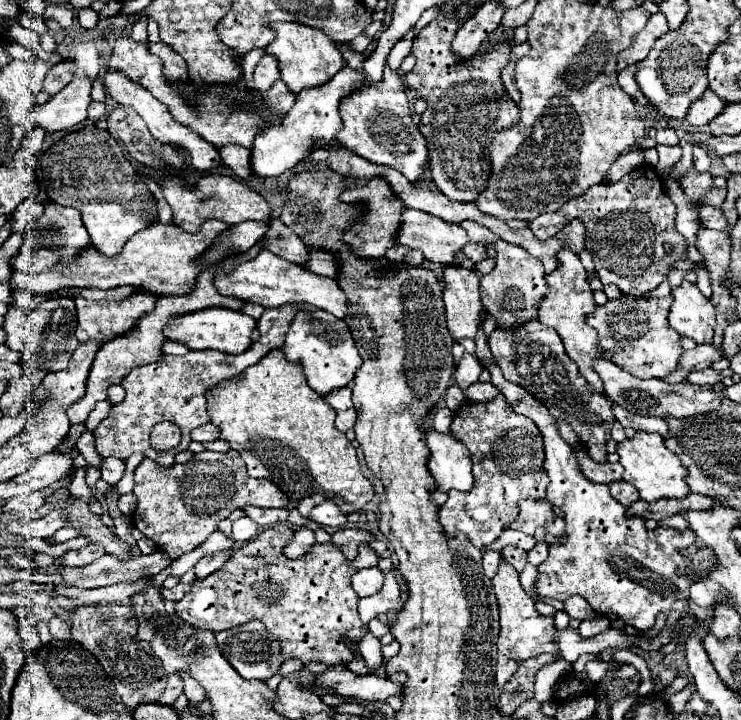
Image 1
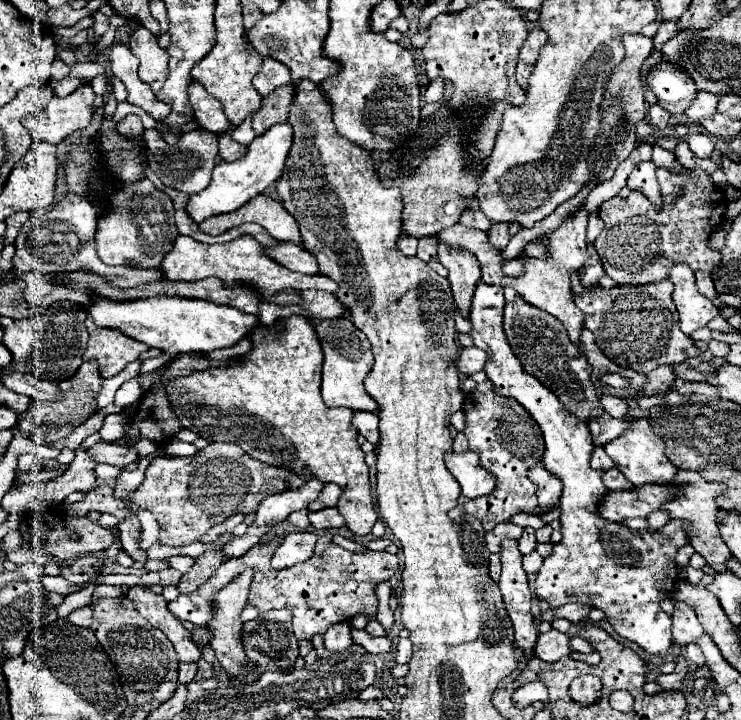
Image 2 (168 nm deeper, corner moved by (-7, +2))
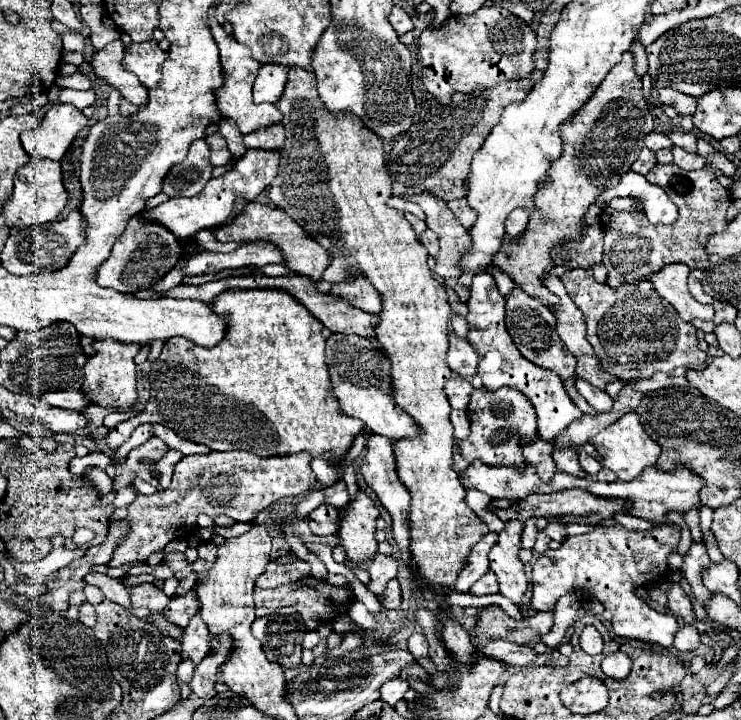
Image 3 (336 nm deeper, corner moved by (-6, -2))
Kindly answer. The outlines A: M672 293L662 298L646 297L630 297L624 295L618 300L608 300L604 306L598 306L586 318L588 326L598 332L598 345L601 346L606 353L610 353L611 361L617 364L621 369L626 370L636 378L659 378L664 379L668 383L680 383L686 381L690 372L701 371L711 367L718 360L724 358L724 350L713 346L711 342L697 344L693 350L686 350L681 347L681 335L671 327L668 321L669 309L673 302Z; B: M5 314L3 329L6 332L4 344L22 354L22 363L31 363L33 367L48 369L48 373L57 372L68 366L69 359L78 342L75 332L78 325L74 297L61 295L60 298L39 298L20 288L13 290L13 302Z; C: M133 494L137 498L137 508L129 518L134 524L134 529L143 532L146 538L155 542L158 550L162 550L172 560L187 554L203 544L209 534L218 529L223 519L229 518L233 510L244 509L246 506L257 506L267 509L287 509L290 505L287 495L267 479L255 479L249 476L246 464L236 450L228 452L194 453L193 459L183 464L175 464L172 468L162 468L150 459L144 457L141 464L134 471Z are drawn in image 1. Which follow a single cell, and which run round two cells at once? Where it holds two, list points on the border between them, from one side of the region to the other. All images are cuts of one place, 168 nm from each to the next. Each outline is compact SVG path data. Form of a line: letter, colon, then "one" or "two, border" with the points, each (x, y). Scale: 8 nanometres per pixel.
A: two, border (684, 351), (676, 369), (671, 371), (664, 379)
B: two, border (40, 298), (36, 306), (29, 309), (24, 309), (18, 305), (11, 305)
C: one

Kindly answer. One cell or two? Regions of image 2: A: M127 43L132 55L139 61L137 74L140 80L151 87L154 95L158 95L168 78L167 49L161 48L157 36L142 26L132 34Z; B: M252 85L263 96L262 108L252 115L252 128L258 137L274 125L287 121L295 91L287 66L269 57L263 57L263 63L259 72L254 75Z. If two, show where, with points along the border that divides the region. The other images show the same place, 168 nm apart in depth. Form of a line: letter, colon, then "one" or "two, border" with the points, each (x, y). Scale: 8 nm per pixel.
A: one
B: two, border (292, 83), (281, 85), (263, 97)

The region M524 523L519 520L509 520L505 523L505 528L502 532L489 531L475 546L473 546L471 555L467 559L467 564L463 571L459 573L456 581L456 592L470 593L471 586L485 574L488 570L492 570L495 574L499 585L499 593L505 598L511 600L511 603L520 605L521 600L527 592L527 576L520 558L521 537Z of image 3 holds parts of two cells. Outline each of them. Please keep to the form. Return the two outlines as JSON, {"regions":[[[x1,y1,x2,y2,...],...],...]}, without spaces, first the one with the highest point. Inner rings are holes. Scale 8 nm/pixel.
{"regions":[[[509,520,502,532,498,532,497,544,488,554,490,570,495,574,499,585,499,593,520,605,527,592,527,576,520,558,521,537,524,523,519,520]],[[489,531,475,546,473,546,471,555,467,559,467,564,463,571,459,573,456,581,456,592,470,593,471,586,490,570,488,560,489,551,497,544,498,533]]]}

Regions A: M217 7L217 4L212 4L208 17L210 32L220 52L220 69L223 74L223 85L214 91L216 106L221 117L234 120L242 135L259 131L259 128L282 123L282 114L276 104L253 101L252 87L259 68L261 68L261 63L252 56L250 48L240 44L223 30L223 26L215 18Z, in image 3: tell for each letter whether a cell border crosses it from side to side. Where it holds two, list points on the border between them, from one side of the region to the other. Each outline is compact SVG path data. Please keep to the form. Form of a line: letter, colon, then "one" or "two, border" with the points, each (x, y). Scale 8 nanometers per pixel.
A: one

